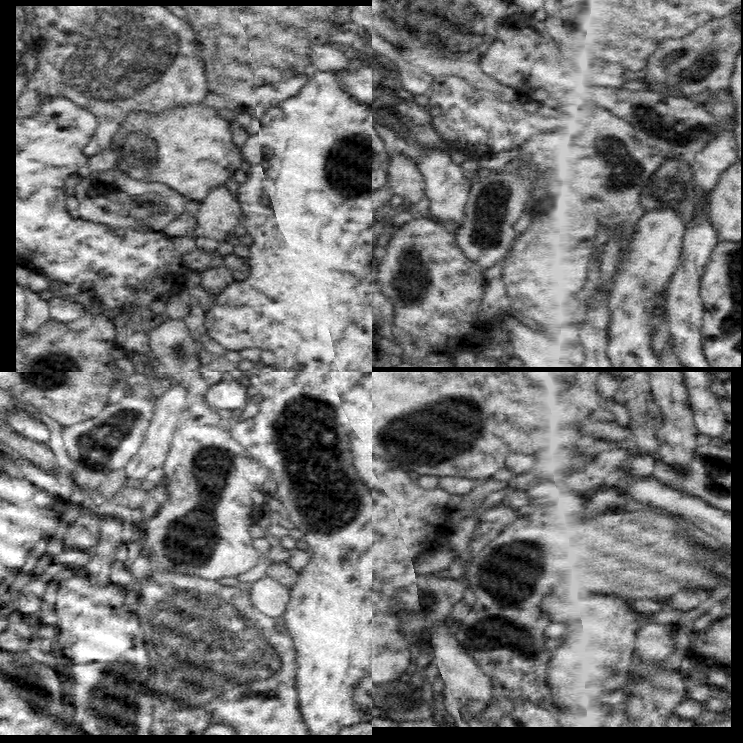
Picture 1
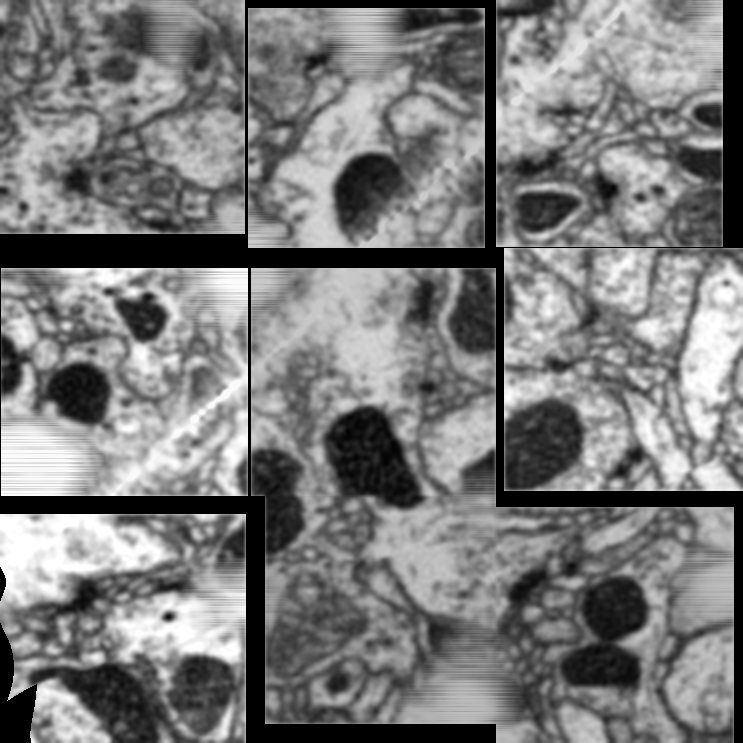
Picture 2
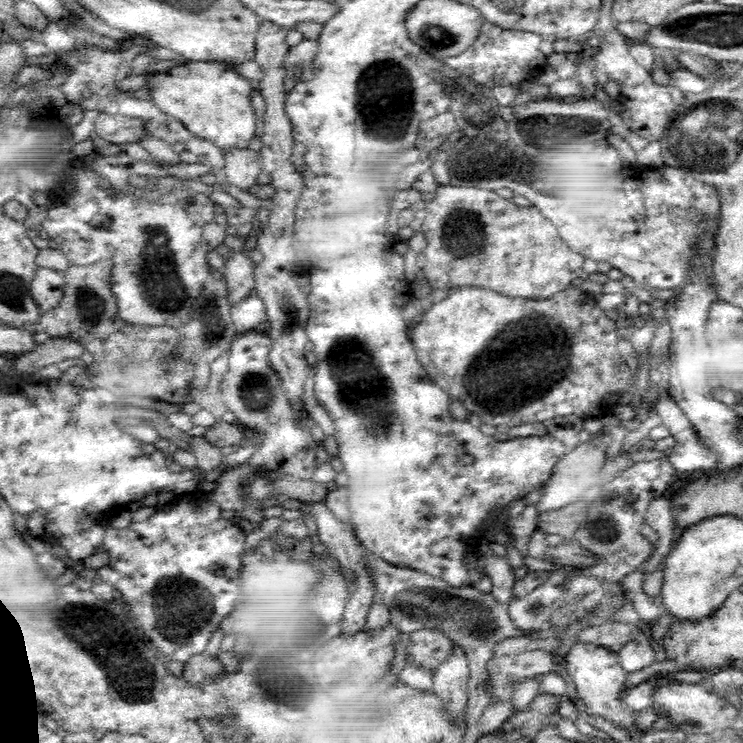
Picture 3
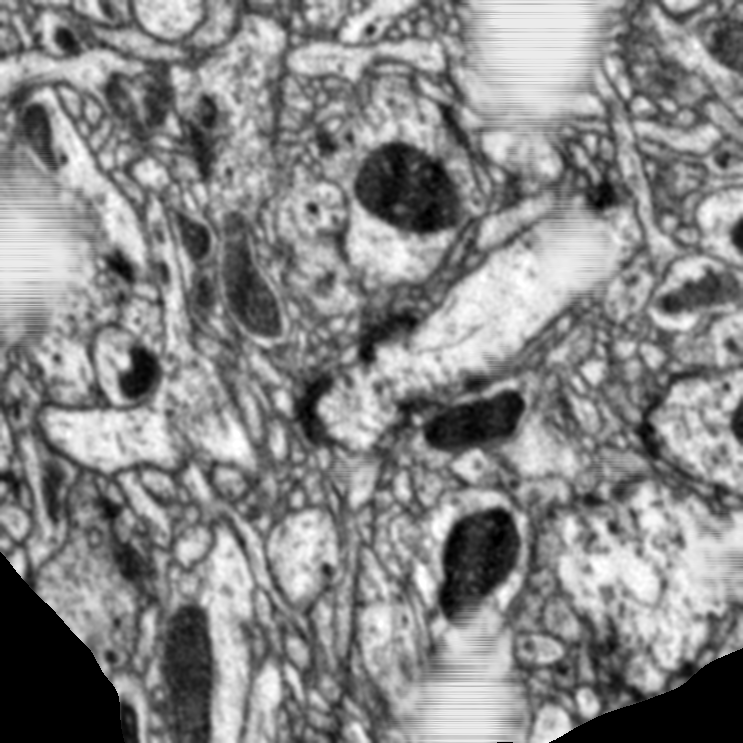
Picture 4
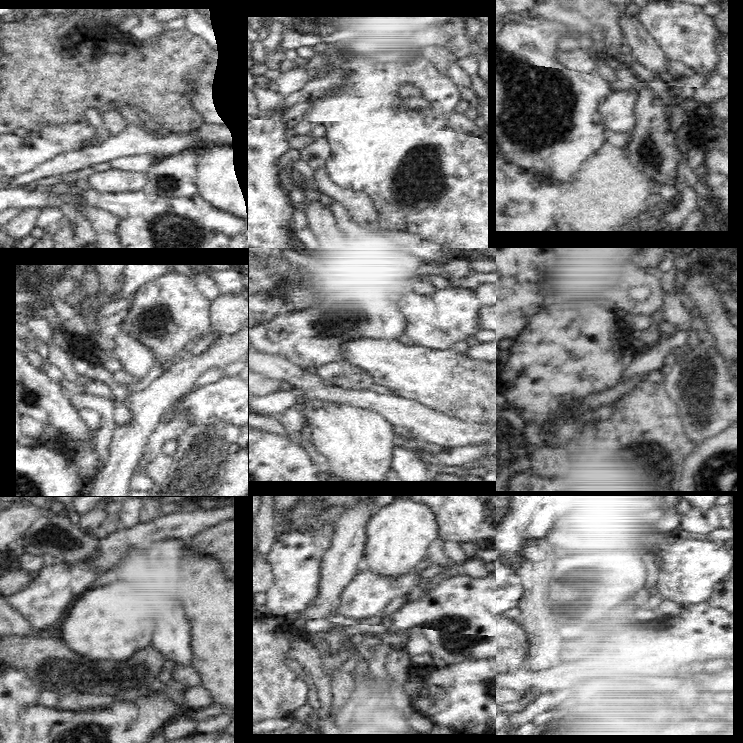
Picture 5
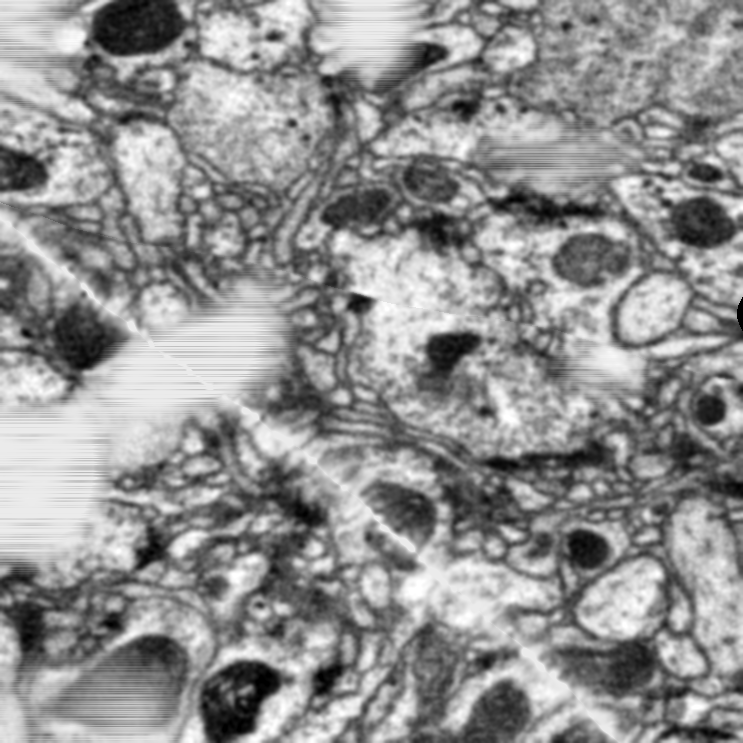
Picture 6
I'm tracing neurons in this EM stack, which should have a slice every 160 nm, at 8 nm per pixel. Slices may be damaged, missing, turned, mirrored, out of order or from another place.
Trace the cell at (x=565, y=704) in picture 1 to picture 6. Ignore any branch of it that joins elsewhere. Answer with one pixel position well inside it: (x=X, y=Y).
(x=628, y=604)

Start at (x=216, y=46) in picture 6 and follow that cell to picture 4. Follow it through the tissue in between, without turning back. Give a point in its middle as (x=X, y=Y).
(x=159, y=519)

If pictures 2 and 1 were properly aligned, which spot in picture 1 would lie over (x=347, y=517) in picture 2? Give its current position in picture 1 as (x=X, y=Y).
(x=272, y=546)

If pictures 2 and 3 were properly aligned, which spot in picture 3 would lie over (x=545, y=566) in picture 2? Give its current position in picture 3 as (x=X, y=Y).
(x=526, y=485)

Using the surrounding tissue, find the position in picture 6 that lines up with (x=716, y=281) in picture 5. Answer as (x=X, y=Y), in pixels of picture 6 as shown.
(x=247, y=494)

